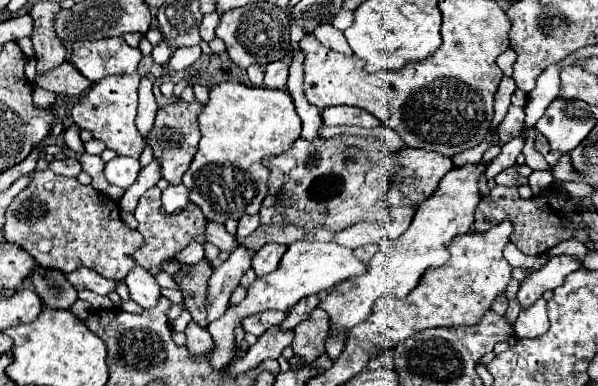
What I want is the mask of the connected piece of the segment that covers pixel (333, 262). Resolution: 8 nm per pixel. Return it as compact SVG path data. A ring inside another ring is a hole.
M296 241L288 247L288 251L284 253L280 265L276 271L264 275L264 277L258 277L252 287L248 289L246 293L246 299L232 307L214 323L208 325L208 331L214 339L214 345L216 345L216 351L212 355L212 365L214 369L220 369L224 367L226 363L230 363L230 357L235 355L235 334L234 327L236 323L246 317L246 315L254 315L254 313L260 313L260 311L266 311L266 309L284 309L288 311L290 307L294 307L294 303L298 303L298 299L304 299L306 295L318 295L320 291L326 291L330 289L332 285L344 281L344 279L350 279L354 275L360 275L366 271L366 265L354 255L352 249L348 247L342 247L334 241Z

